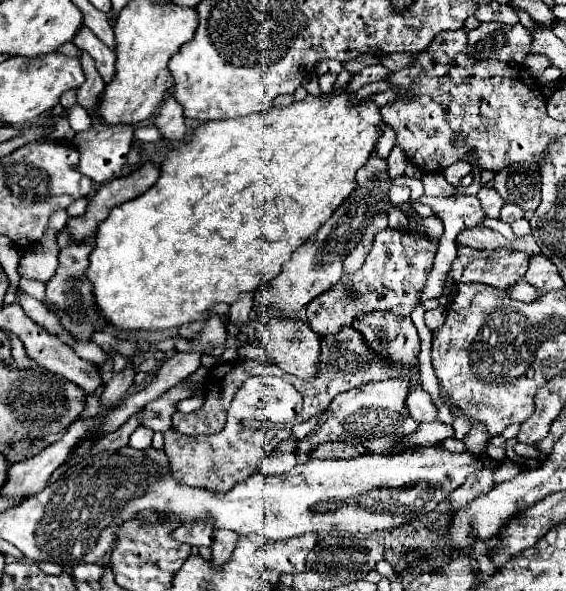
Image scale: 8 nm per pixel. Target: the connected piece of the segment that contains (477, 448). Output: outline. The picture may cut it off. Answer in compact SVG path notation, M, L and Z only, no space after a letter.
M475 422L475 424L471 424L471 430L463 442L467 446L467 452L473 452L473 456L485 456L487 440L489 440L489 432L485 432L483 424Z

